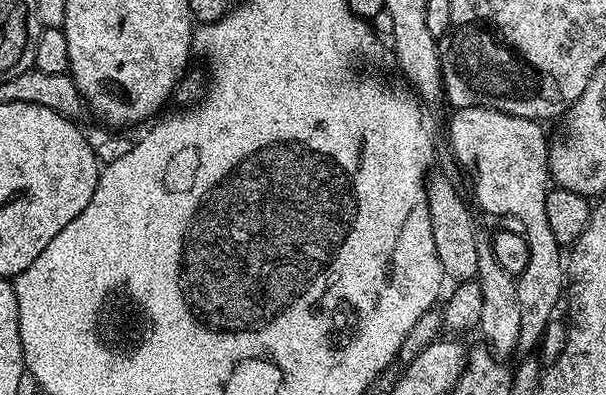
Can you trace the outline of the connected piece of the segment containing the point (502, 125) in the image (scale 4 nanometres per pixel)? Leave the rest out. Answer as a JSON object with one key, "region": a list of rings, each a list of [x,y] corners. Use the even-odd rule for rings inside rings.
{"region":[[[459,107],[452,112],[453,116],[449,119],[449,147],[453,150],[453,155],[457,158],[457,163],[466,171],[467,174],[473,178],[473,195],[471,199],[474,204],[477,203],[486,211],[489,215],[494,217],[500,217],[503,215],[510,215],[511,217],[519,217],[519,221],[523,221],[525,226],[524,236],[529,241],[529,248],[531,249],[531,257],[527,261],[527,269],[523,269],[523,273],[516,276],[517,292],[519,293],[519,317],[521,318],[521,341],[519,344],[520,350],[525,353],[538,346],[541,341],[541,334],[545,331],[545,326],[548,325],[549,320],[554,318],[555,312],[553,311],[557,307],[557,302],[562,302],[563,296],[567,291],[567,263],[563,258],[563,244],[559,241],[555,241],[555,233],[551,233],[551,225],[547,225],[547,193],[551,190],[551,176],[549,174],[549,149],[551,146],[551,139],[545,136],[545,131],[540,122],[536,119],[524,119],[523,117],[515,117],[514,115],[508,115],[502,111],[496,111],[490,107]]]}

